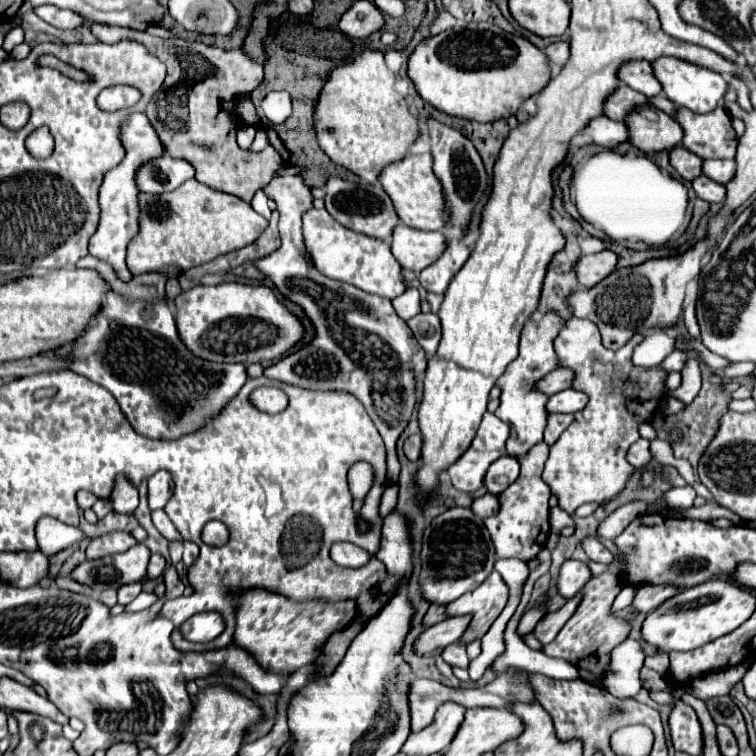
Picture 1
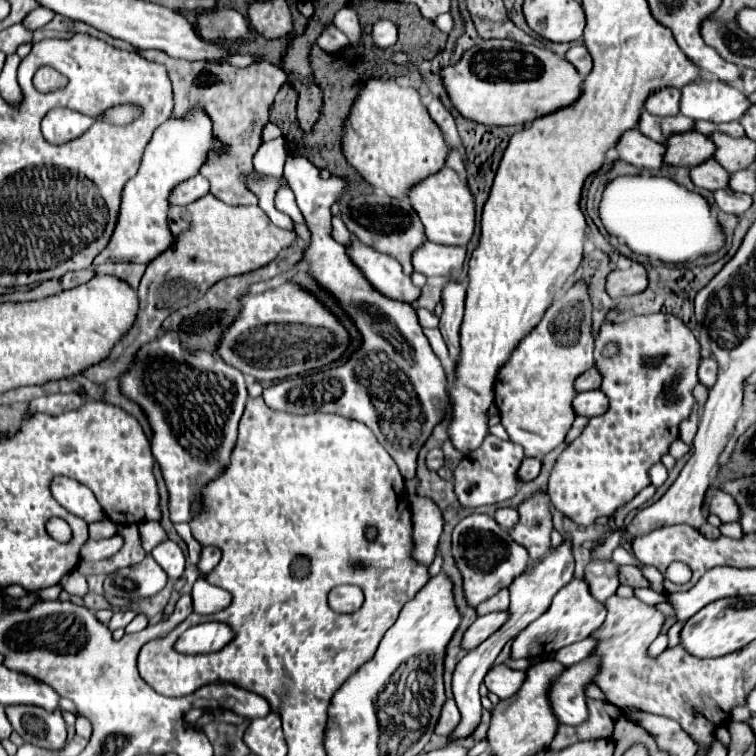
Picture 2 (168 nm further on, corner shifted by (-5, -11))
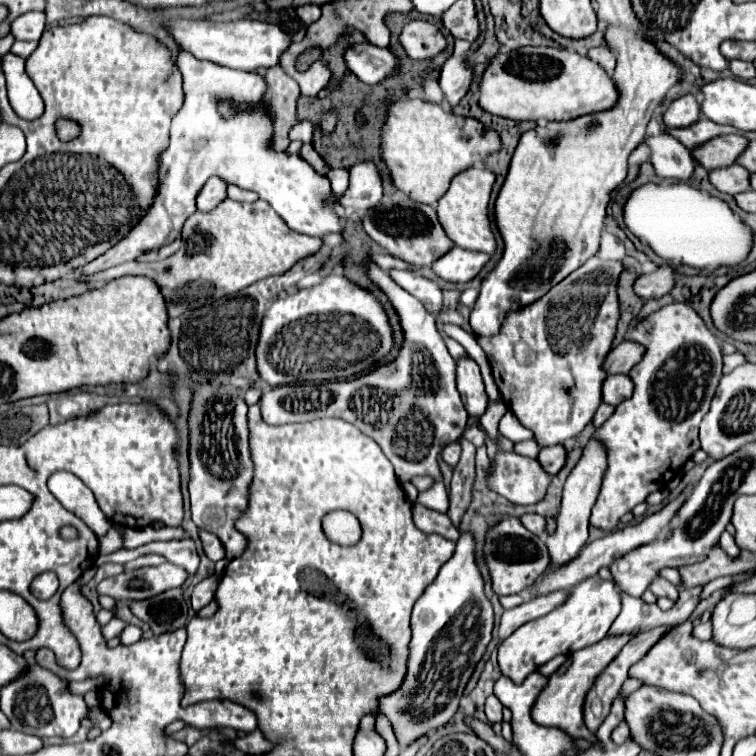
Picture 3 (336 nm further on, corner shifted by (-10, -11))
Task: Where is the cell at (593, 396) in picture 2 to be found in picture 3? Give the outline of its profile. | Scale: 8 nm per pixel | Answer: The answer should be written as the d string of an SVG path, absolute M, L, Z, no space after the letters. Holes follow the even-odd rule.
M610 374L604 380L602 398L606 404L618 406L622 400L632 396L632 392L634 392L634 384L632 384L632 378L628 374L616 374L616 376Z

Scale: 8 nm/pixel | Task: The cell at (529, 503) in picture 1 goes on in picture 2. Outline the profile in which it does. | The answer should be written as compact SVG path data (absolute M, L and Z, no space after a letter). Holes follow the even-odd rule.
M539 490L517 506L519 522L509 528L509 536L527 548L531 560L541 558L549 548L549 534L553 530L549 512L549 494Z

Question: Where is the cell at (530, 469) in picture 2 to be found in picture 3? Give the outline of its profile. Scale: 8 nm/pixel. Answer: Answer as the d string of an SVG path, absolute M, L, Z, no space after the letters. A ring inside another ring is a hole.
M556 444L552 448L542 448L540 454L538 454L538 462L548 474L556 476L566 464L566 448L564 448L564 444Z

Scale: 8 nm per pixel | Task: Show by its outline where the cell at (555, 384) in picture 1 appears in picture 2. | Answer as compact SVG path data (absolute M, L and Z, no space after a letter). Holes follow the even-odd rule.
M589 368L575 380L575 392L587 392L587 390L597 390L601 386L601 374L597 368Z

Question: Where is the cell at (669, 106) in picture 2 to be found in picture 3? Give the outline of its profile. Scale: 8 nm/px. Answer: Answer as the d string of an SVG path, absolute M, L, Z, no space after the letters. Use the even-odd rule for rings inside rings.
M686 94L678 100L674 100L668 110L664 112L664 124L668 128L688 128L702 116L700 104L696 108L696 98L692 94Z

